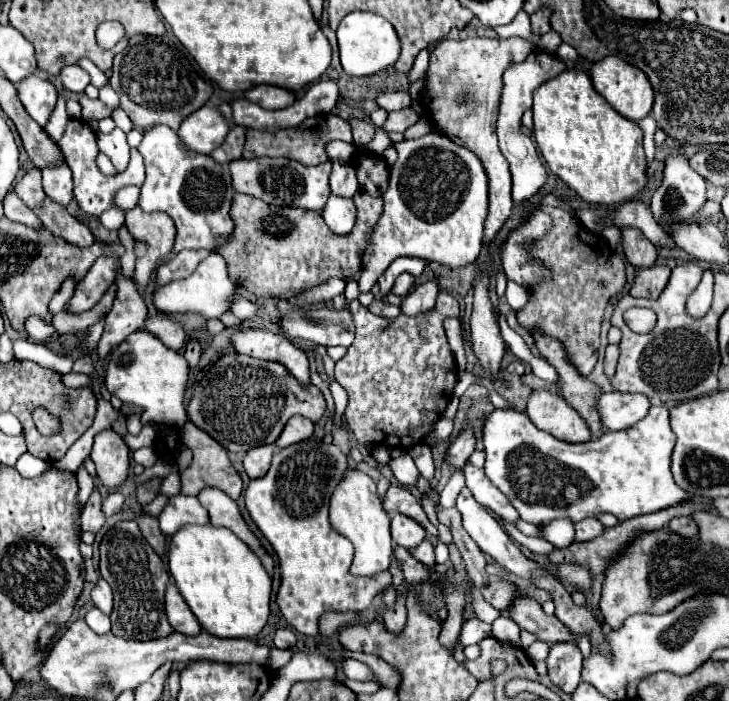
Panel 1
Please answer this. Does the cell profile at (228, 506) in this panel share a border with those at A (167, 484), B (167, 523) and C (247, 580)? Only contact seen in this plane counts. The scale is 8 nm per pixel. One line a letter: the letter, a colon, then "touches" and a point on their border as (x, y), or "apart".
A: apart
B: touches (204, 508)
C: touches (244, 543)

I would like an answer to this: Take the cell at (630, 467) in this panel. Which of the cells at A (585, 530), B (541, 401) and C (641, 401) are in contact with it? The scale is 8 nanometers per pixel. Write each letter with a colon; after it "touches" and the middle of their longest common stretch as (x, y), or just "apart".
A: touches (585, 519)
B: touches (552, 434)
C: touches (629, 427)

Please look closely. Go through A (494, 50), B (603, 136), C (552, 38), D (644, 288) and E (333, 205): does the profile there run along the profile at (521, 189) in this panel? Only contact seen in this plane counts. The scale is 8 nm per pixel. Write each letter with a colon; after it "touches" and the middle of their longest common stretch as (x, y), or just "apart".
A: touches (496, 122)
B: touches (542, 83)
C: touches (544, 50)
D: apart
E: apart

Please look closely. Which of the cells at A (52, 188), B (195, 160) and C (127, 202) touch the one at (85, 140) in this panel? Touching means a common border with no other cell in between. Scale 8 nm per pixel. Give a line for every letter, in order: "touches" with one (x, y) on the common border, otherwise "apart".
A: touches (71, 176)
B: touches (144, 165)
C: touches (123, 187)

